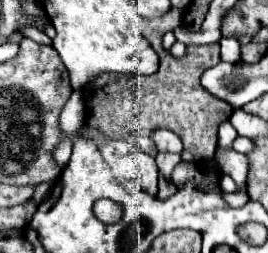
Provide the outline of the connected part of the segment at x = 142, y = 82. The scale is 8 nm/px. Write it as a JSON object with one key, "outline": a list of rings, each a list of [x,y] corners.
{"outline":[[[218,44],[188,46],[182,58],[174,58],[162,48],[160,68],[154,76],[124,76],[104,72],[94,76],[84,88],[86,102],[86,126],[98,130],[108,140],[124,140],[136,130],[166,128],[178,134],[184,142],[182,160],[198,162],[212,158],[218,144],[218,124],[232,114],[230,104],[210,96],[200,86],[200,76],[206,68],[220,62]]]}

